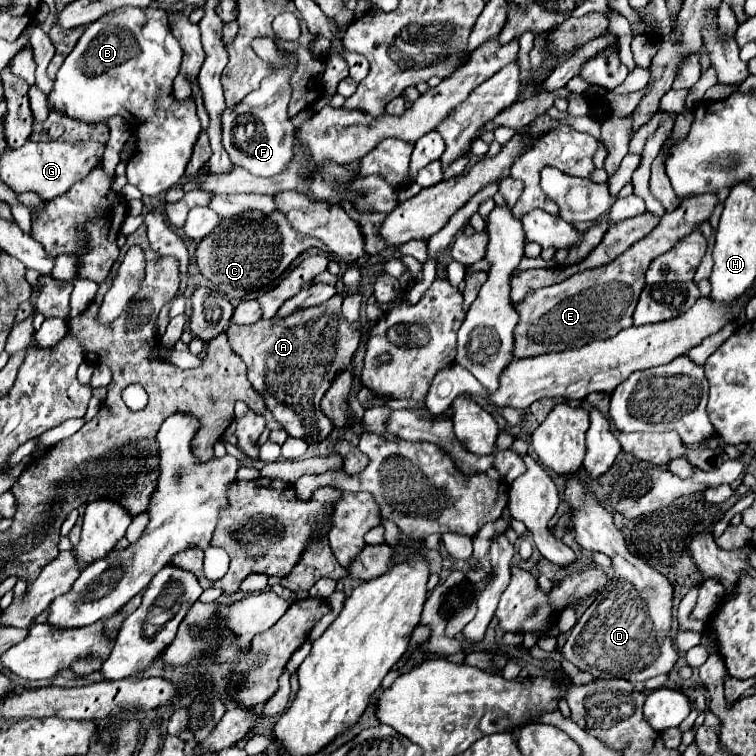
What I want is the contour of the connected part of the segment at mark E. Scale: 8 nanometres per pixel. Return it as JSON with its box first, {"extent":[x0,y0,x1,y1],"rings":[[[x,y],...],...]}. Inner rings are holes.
{"extent":[515,193,719,357],"rings":[[[715,193],[687,197],[675,211],[663,215],[663,223],[651,231],[649,237],[643,237],[611,263],[599,269],[579,271],[561,283],[527,295],[515,305],[521,317],[515,327],[515,357],[537,357],[543,353],[577,349],[589,341],[609,339],[621,329],[631,327],[631,315],[645,285],[645,271],[649,263],[657,255],[667,253],[679,239],[697,231],[699,223],[709,221],[717,203],[719,199]]]}

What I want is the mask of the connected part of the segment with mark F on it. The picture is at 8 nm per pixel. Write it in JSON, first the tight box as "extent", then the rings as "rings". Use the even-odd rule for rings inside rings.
{"extent":[221,37,295,177],"rings":[[[257,37],[253,41],[255,53],[269,61],[277,71],[261,81],[261,87],[257,91],[251,91],[241,103],[235,107],[225,107],[221,113],[221,131],[223,131],[223,147],[229,153],[231,161],[237,167],[245,167],[249,173],[259,177],[271,177],[283,171],[283,167],[289,163],[293,155],[293,135],[295,127],[289,123],[287,115],[287,103],[291,97],[291,85],[289,75],[293,69],[295,59],[287,53],[279,53],[275,47],[275,41],[269,37]],[[245,117],[249,119],[245,125],[237,125],[237,119]]]}

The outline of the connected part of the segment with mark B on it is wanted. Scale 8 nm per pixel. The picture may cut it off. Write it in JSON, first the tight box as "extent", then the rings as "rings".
{"extent":[49,7,201,195],"rings":[[[155,7],[143,11],[115,9],[109,15],[89,23],[85,33],[79,37],[77,45],[67,55],[55,77],[53,91],[49,93],[49,107],[55,107],[61,113],[85,123],[101,123],[107,117],[121,115],[133,127],[143,125],[143,129],[133,129],[133,135],[137,137],[137,155],[127,161],[127,179],[143,195],[159,195],[161,191],[175,187],[183,177],[191,157],[191,147],[201,131],[193,99],[177,101],[171,95],[171,83],[179,73],[179,63],[181,47],[171,35],[167,11]]]}

